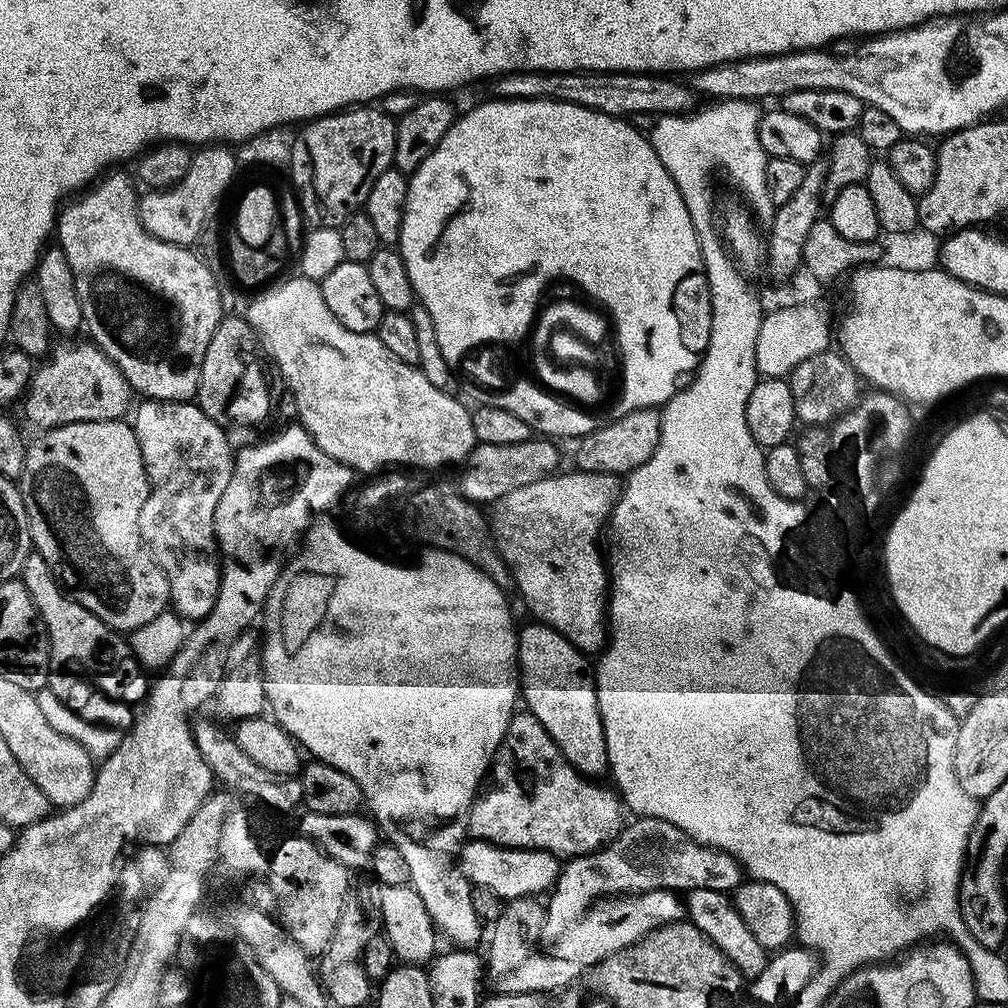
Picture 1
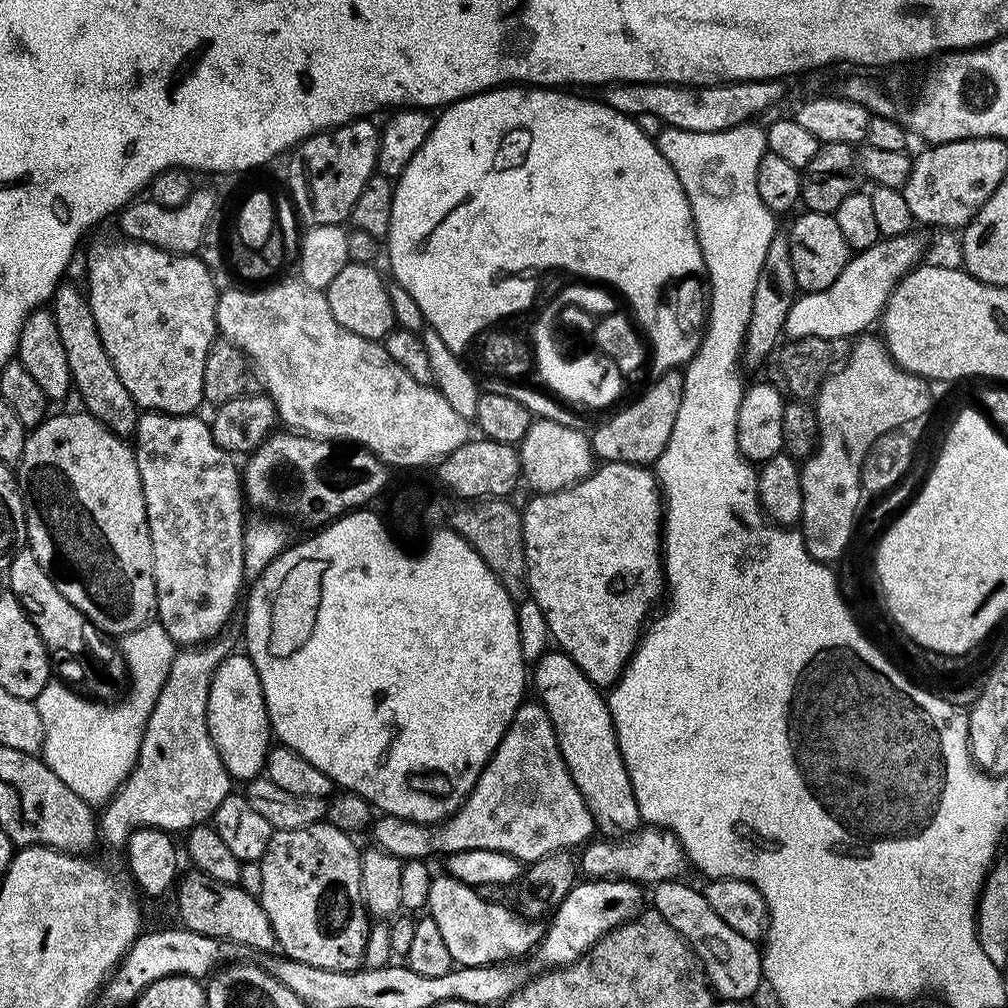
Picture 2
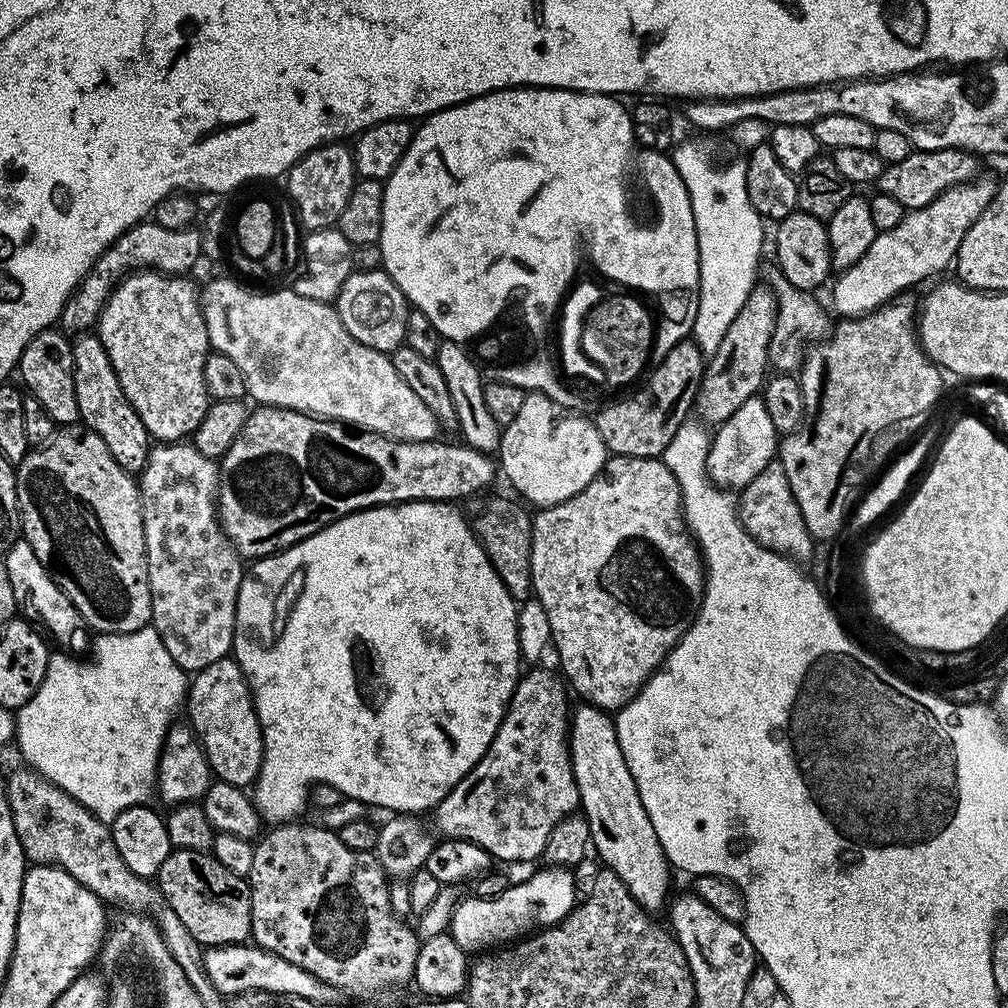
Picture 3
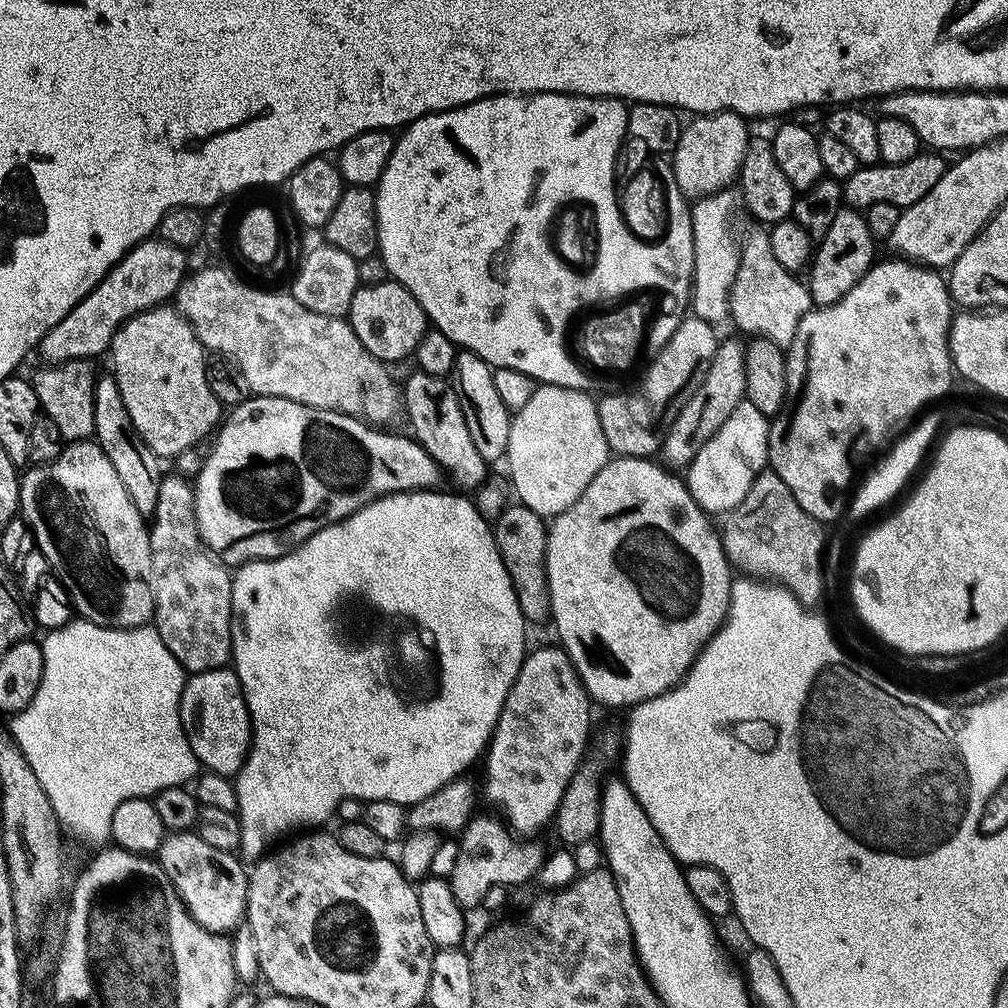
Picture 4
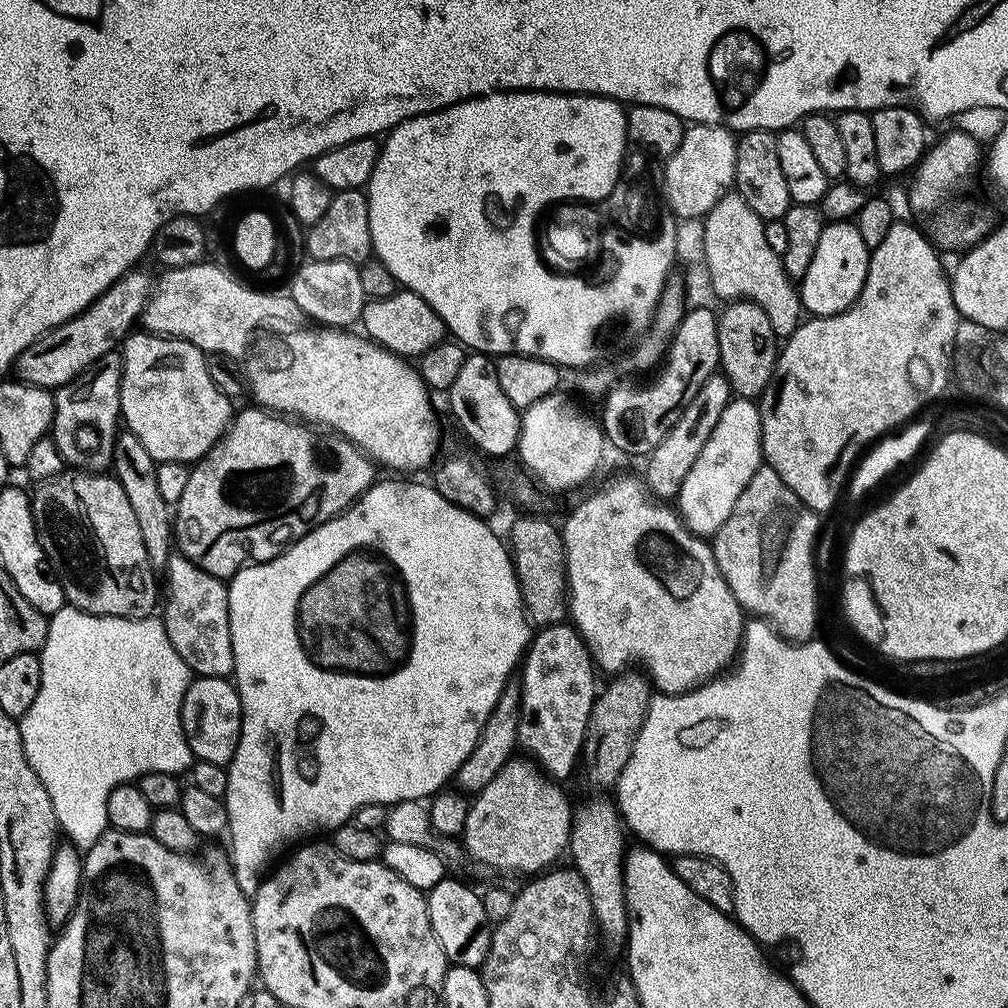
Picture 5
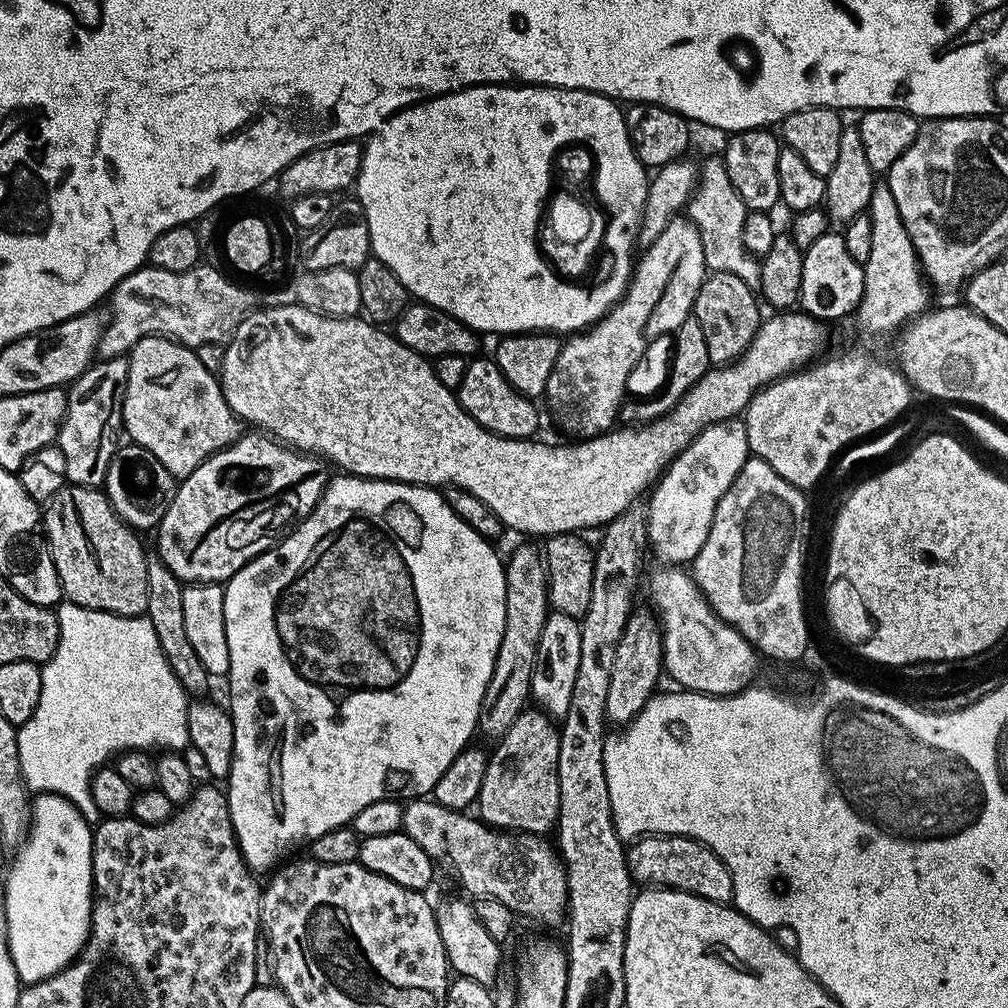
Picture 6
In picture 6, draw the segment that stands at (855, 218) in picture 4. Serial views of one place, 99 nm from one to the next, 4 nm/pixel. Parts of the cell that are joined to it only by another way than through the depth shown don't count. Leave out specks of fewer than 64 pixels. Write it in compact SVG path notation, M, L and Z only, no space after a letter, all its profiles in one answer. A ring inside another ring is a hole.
M829 230L814 242L814 246L803 249L803 254L799 307L821 322L851 317L864 297L864 265L850 258L843 235Z

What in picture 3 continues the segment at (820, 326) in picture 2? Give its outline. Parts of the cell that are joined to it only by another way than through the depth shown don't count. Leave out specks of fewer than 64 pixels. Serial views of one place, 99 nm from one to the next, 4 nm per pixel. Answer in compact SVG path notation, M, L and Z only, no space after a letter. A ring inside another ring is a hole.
M977 175L964 184L944 191L924 207L905 211L902 222L894 230L877 232L874 242L854 262L835 277L832 288L832 308L837 317L864 316L874 309L907 293L916 283L951 267L960 249L965 232L977 221L982 211L993 200L997 179Z

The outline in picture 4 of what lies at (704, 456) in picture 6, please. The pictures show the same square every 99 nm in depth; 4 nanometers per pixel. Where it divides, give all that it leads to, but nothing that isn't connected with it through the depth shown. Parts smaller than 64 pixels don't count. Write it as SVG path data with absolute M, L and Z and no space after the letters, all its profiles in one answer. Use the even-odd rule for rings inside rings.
M746 398L718 426L714 438L698 450L698 454L686 469L686 483L690 494L698 502L703 512L727 514L731 512L750 490L754 478L765 471L768 464L768 426L770 420ZM688 475L688 476L687 476Z

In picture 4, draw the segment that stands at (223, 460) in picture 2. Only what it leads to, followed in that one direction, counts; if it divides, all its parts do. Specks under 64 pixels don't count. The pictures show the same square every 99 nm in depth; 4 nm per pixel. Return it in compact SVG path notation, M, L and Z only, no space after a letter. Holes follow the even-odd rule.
M163 477L156 509L150 515L148 537L152 540L148 581L156 607L154 626L166 642L166 650L192 674L225 667L232 658L233 573L200 543L194 488L184 477Z

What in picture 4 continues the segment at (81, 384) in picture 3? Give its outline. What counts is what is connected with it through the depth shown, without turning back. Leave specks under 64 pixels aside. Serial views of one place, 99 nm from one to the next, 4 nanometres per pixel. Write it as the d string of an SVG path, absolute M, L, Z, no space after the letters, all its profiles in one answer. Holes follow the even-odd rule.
M100 374L96 378L94 386L94 439L102 450L102 454L106 454L106 458L110 458L110 462L118 474L118 479L122 481L122 486L126 486L126 494L130 495L130 500L137 507L138 512L145 518L149 517L156 509L158 489L164 477L163 470L160 470L162 460L161 457L154 454L154 450L150 450L150 446L146 446L142 434L138 434L138 430L134 430L134 421L130 419L130 413L126 411L126 402L122 402L122 390L118 390L116 377L111 374L105 374L105 376Z

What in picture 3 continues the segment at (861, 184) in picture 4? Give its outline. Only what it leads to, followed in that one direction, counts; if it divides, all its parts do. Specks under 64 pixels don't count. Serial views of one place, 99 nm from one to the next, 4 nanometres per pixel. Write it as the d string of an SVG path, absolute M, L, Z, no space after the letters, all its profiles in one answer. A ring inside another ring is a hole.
M958 148L929 152L914 150L909 156L902 158L902 162L885 167L878 181L878 191L882 194L890 194L890 198L898 198L898 202L902 202L906 210L924 207L934 202L944 191L975 177L981 171L979 162L981 163L973 153L961 152Z

